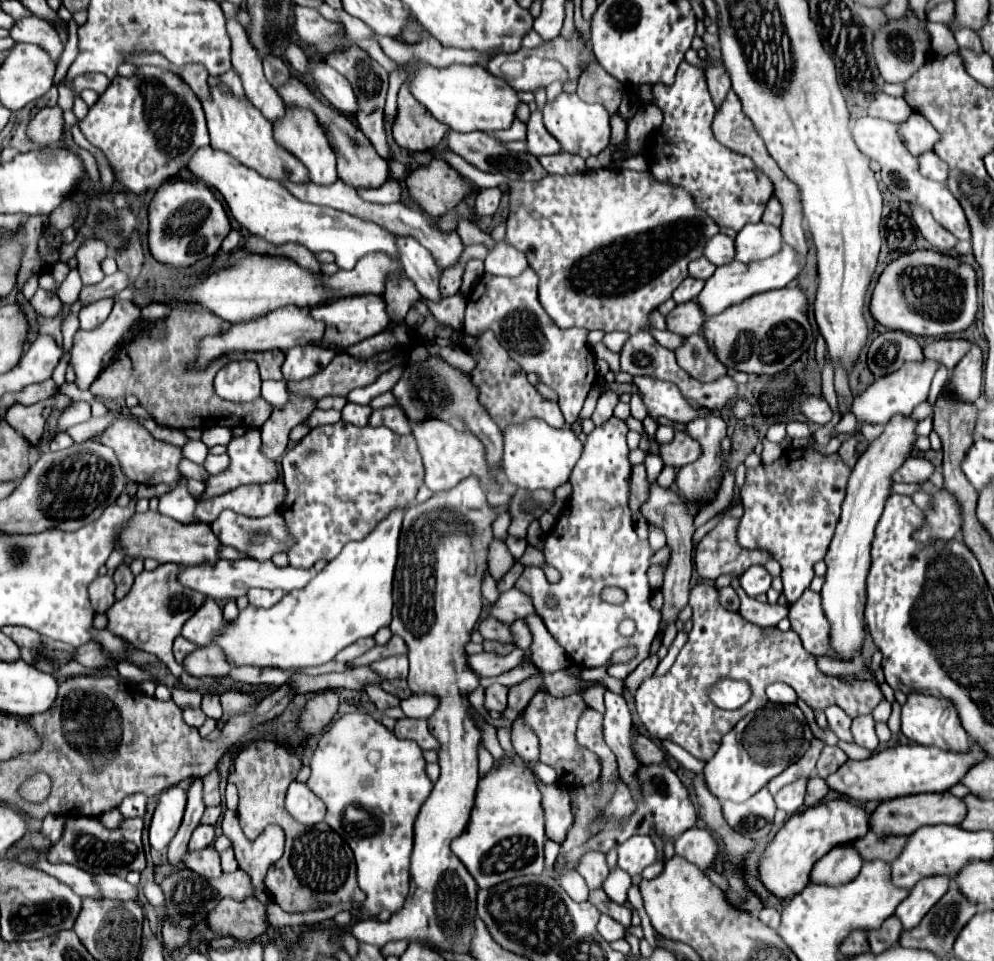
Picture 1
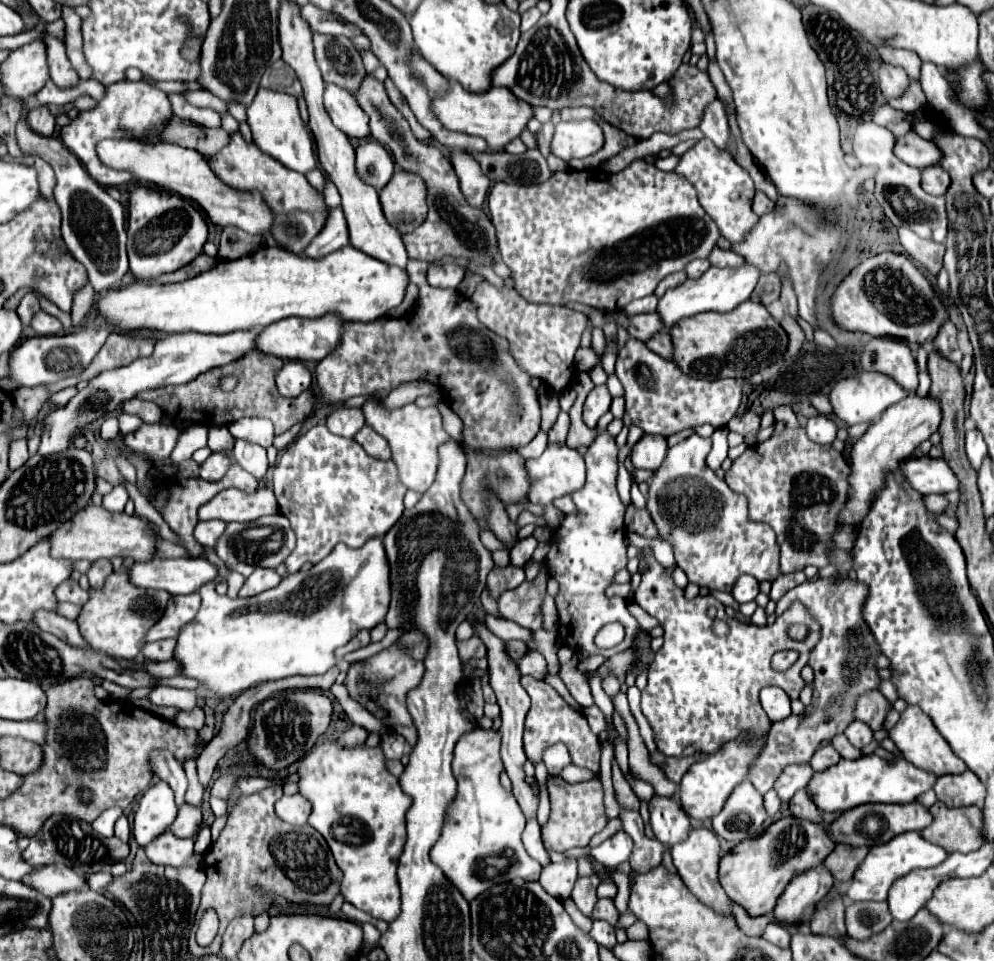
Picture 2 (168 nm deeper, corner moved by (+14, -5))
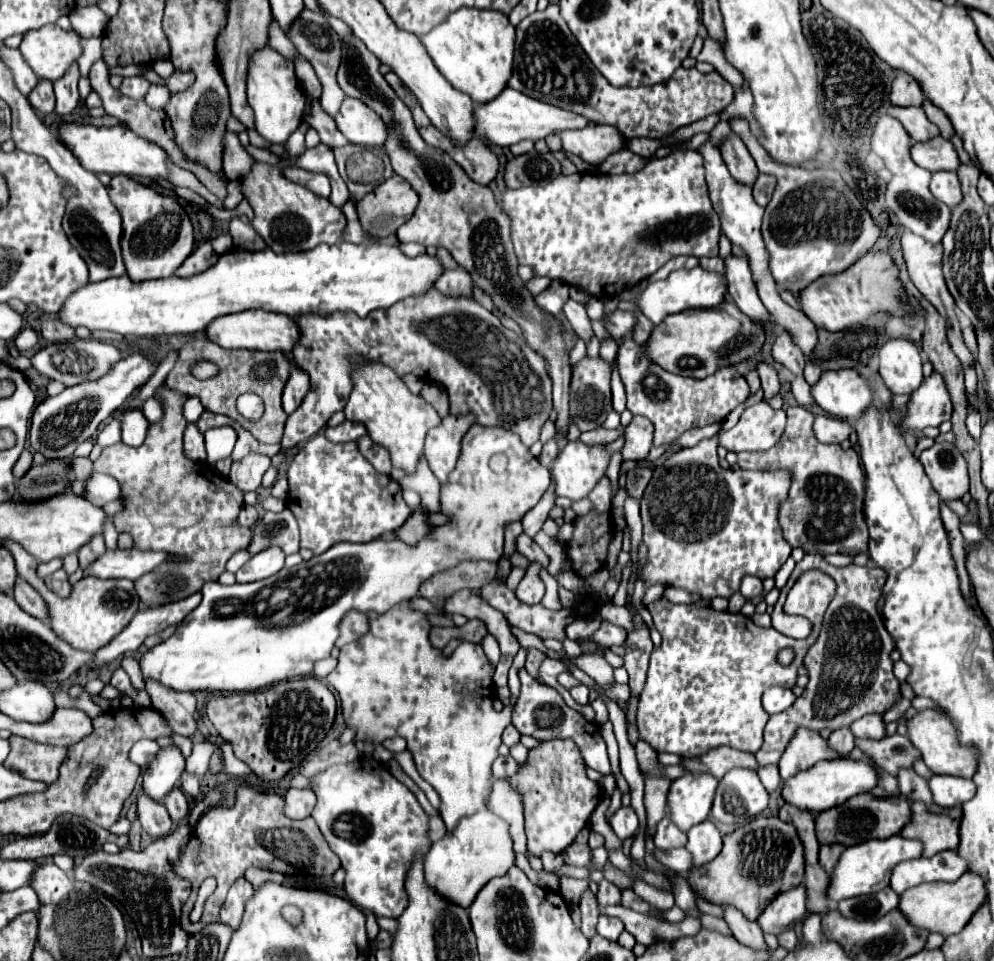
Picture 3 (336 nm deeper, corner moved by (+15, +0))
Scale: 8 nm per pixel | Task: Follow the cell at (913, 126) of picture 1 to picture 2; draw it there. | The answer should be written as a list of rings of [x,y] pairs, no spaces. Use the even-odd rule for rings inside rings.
[[[909,132],[907,136],[897,138],[895,156],[915,168],[937,166],[941,162],[941,150],[937,150],[933,142],[921,138],[917,132]]]

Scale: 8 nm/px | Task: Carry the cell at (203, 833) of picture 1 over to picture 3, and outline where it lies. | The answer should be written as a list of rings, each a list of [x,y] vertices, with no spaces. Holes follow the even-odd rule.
[[[178,787],[172,789],[172,793],[168,793],[168,797],[164,799],[164,807],[168,809],[170,819],[172,819],[174,823],[182,823],[182,821],[186,821],[188,815],[190,815],[188,799],[186,799],[186,795],[184,795]]]

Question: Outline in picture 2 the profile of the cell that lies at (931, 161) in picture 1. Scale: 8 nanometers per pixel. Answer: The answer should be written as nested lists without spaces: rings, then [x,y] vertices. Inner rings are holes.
[[[931,166],[923,170],[923,180],[921,186],[927,194],[933,196],[945,196],[945,190],[949,188],[949,174],[941,170],[941,166]]]

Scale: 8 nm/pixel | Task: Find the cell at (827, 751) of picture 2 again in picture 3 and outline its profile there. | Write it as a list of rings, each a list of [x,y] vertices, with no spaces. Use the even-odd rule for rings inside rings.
[[[836,729],[828,739],[830,749],[834,749],[838,755],[848,755],[854,749],[854,735],[850,729]]]

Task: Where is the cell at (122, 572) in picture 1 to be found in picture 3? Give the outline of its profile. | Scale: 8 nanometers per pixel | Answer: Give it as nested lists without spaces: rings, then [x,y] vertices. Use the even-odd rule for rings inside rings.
[[[96,537],[96,541],[90,541],[88,545],[84,545],[84,549],[80,549],[80,553],[78,553],[78,557],[80,557],[80,569],[86,571],[104,553],[106,553],[104,537]]]

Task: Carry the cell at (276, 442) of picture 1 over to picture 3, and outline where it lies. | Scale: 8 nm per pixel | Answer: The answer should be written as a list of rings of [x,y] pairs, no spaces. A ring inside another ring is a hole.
[[[250,451],[244,459],[234,461],[228,479],[244,491],[256,491],[260,487],[262,475],[270,467],[270,457],[258,451]]]

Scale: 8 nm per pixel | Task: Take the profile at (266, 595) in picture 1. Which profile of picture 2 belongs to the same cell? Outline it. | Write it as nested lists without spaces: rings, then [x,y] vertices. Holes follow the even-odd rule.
[[[257,568],[253,574],[245,580],[245,584],[239,590],[239,596],[247,598],[253,594],[261,594],[261,590],[275,588],[281,582],[281,576],[273,568]]]

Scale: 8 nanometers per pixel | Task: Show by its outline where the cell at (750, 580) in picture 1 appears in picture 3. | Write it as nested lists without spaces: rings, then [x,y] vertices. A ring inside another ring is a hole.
[[[744,577],[742,583],[740,583],[740,593],[746,597],[746,599],[754,599],[762,593],[762,581],[758,577]]]

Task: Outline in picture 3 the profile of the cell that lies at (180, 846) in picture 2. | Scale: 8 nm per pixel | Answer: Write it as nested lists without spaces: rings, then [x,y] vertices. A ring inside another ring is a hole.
[[[144,793],[138,795],[138,819],[142,823],[142,829],[152,837],[164,837],[168,833],[172,833],[174,823],[168,817],[168,811],[164,809],[164,805],[156,805],[156,801],[148,801],[148,797],[144,797]]]

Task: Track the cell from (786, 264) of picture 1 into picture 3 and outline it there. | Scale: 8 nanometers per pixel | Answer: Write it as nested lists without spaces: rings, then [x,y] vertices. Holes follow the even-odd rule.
[[[694,267],[694,269],[686,269],[686,271],[676,271],[670,273],[668,279],[664,281],[656,281],[650,283],[644,293],[640,295],[640,303],[638,309],[654,323],[662,323],[664,317],[672,315],[672,313],[680,313],[684,309],[692,309],[692,307],[716,307],[724,301],[728,293],[728,281],[724,275],[714,273],[714,271],[706,271],[702,267]]]

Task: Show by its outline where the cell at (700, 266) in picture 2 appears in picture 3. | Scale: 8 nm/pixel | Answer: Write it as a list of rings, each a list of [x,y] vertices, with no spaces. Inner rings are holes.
[[[700,257],[700,267],[708,269],[708,271],[724,273],[724,261],[720,257]]]

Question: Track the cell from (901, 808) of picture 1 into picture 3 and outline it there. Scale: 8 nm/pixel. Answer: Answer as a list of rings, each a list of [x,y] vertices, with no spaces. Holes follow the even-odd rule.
[[[870,793],[856,795],[848,799],[848,803],[822,811],[816,815],[816,835],[818,841],[824,843],[842,843],[842,845],[858,845],[870,839],[888,839],[892,835],[898,835],[904,825],[912,819],[912,809],[906,799],[900,797],[890,797],[890,799],[880,799],[880,797],[870,797]]]

